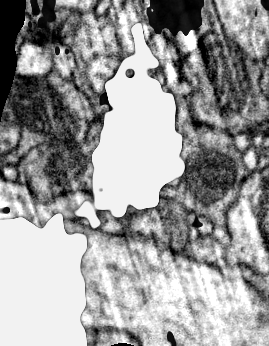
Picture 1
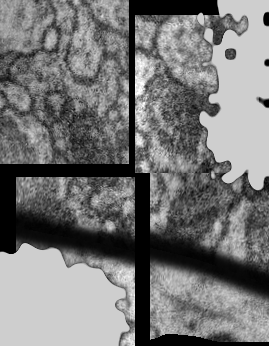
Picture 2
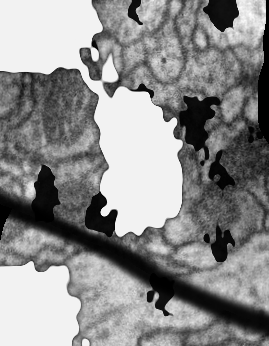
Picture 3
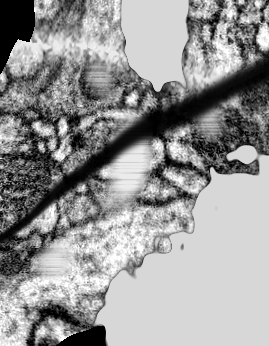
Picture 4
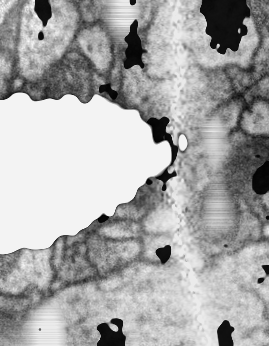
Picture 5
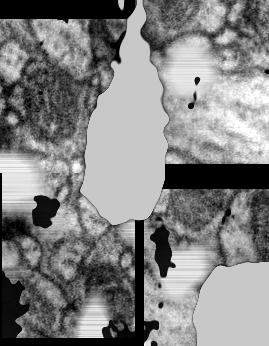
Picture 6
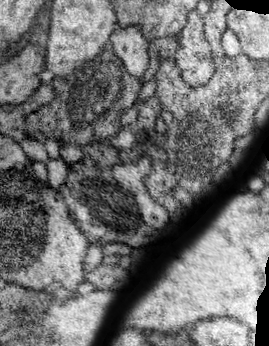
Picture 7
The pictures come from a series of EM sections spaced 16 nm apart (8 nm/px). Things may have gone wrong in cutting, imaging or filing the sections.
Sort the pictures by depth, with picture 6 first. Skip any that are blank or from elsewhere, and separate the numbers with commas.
6, 1, 3, 2, 7, 5, 4

